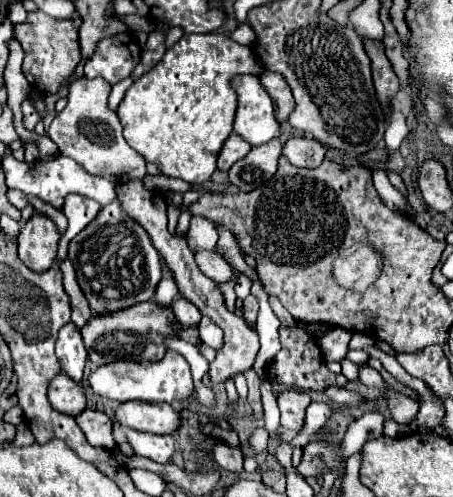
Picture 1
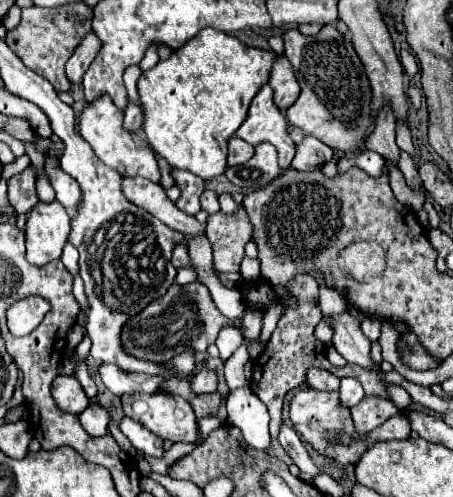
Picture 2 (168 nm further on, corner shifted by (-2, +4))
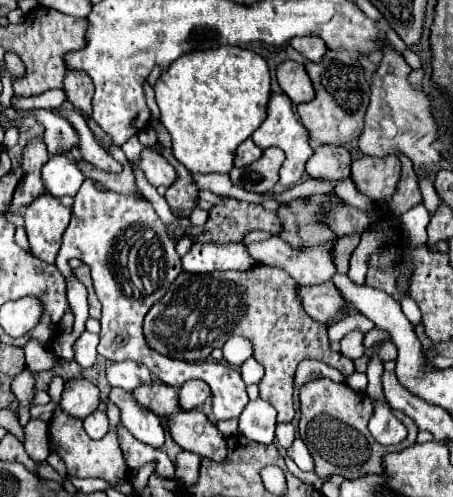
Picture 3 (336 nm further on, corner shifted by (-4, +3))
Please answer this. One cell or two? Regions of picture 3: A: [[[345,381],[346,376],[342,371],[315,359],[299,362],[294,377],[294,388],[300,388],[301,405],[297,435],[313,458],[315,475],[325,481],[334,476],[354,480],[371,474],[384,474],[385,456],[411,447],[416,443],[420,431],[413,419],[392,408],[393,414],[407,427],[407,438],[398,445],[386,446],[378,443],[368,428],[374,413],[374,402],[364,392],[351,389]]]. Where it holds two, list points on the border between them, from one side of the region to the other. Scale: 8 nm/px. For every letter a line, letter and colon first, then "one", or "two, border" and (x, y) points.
A: two, border (344, 382), (337, 382), (328, 377), (321, 376), (305, 382), (300, 388)

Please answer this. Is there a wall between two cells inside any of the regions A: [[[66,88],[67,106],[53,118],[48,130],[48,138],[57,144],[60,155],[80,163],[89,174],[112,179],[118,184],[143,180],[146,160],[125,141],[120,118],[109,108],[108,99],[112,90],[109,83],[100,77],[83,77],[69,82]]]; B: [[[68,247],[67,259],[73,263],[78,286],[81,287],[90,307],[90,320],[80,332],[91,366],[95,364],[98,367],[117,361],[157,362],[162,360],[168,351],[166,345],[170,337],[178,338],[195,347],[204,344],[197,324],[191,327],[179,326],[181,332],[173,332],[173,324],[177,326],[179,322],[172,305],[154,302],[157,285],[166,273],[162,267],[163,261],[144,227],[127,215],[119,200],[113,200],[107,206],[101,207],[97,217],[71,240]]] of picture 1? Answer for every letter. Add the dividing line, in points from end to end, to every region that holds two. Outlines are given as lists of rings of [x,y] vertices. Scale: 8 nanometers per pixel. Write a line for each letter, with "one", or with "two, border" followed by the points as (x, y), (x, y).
A: one
B: two, border (152, 300), (136, 303), (112, 314), (90, 317)

